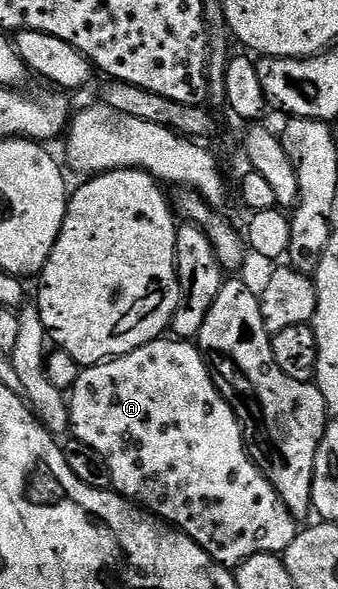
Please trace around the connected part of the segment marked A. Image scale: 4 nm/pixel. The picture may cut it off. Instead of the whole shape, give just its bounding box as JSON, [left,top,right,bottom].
[70,339,298,567]

